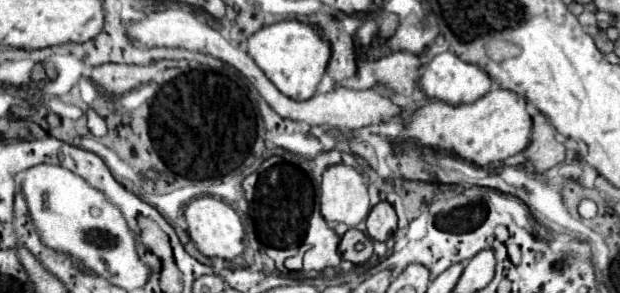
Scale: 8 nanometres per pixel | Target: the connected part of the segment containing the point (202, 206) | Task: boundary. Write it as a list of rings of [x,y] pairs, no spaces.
[[[197,197],[185,207],[185,219],[189,225],[189,235],[195,241],[197,249],[207,257],[219,257],[219,259],[233,259],[243,253],[243,223],[237,211],[227,205],[223,199],[217,197]]]

